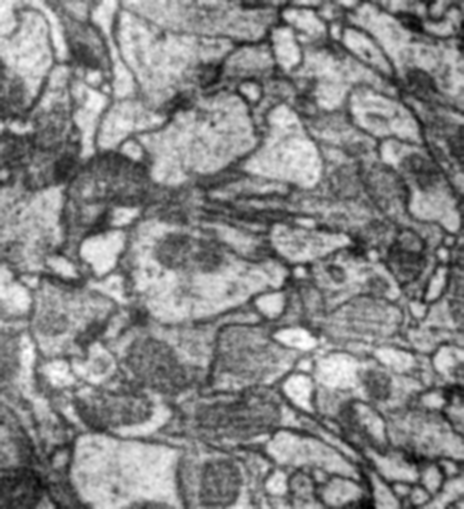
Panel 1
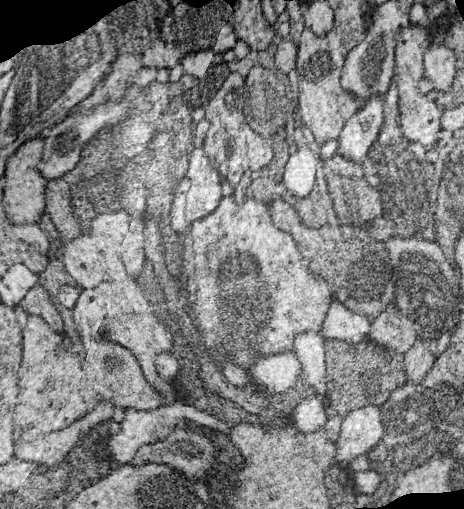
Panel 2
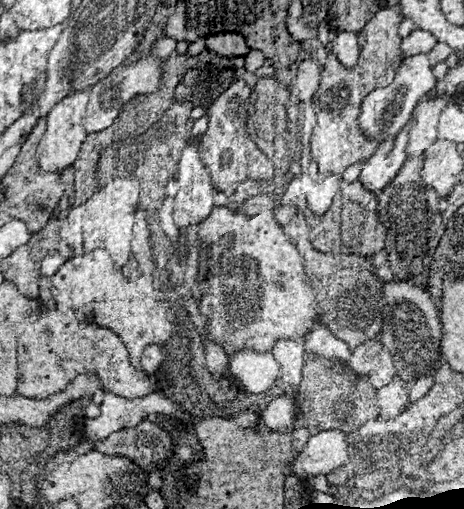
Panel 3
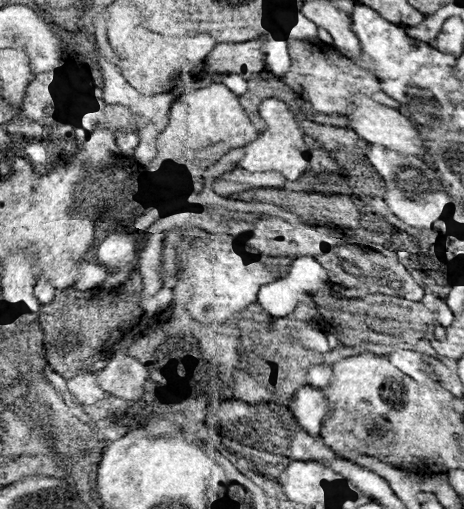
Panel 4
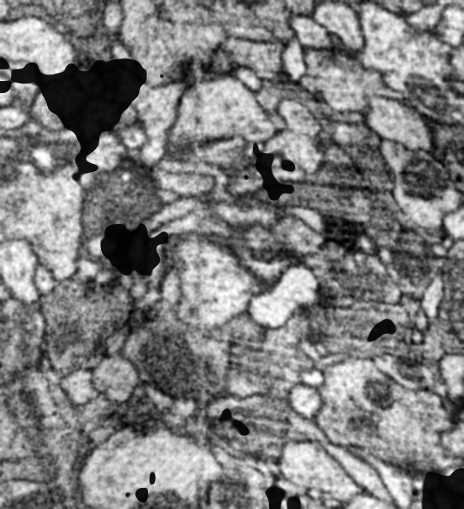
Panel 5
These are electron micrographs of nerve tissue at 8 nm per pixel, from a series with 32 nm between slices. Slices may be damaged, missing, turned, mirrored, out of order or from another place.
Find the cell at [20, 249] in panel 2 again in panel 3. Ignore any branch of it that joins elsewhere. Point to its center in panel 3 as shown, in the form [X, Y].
[24, 193]

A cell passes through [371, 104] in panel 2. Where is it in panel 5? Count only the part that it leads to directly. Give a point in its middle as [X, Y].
[305, 400]

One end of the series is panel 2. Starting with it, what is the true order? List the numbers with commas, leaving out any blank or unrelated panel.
2, 3, 1, 4, 5

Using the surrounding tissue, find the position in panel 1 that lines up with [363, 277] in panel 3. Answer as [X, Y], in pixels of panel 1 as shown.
[182, 371]

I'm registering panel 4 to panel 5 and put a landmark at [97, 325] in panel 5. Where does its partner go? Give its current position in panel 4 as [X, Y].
[101, 330]

